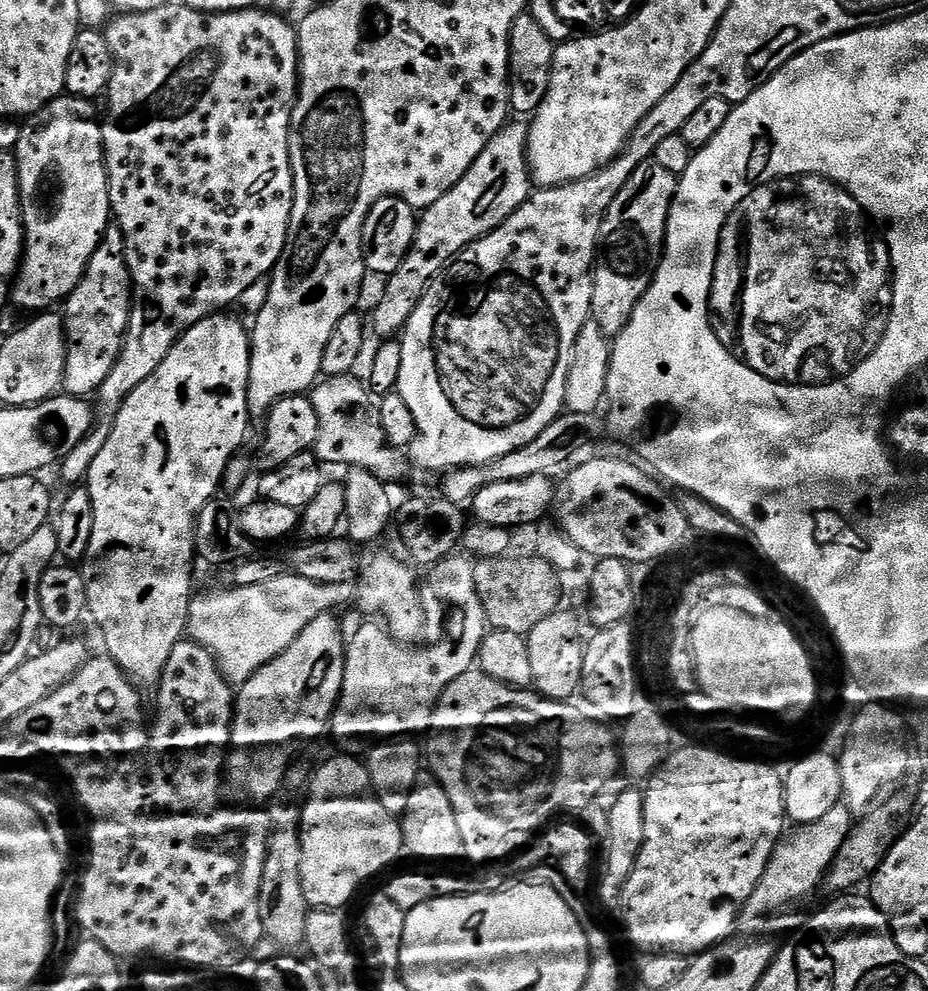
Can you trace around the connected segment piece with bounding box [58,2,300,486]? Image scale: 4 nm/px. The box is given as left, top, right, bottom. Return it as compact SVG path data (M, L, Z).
M170 2L166 6L162 6L158 10L150 10L149 12L125 12L117 15L115 18L109 19L106 25L106 35L108 37L108 45L112 54L112 77L108 83L106 93L106 101L108 100L108 117L105 115L102 120L104 130L104 161L108 167L108 193L110 194L110 206L112 207L112 216L114 217L115 227L122 230L124 235L124 257L126 258L126 266L128 273L132 275L132 313L128 319L128 329L124 335L124 345L118 354L118 362L114 362L114 370L110 374L106 374L106 382L102 382L98 393L98 411L96 413L96 422L92 425L92 432L78 446L74 446L74 450L70 450L70 454L59 465L58 471L62 479L68 483L68 486L76 486L87 477L90 466L94 466L94 458L98 458L98 453L101 452L102 446L106 446L106 438L110 438L110 430L116 421L118 410L126 402L126 398L138 386L142 386L142 382L146 382L146 378L150 378L150 374L154 374L154 370L158 370L158 366L162 366L162 362L166 358L166 354L170 354L170 350L181 338L186 334L186 330L193 328L198 322L202 322L208 316L217 315L227 304L235 305L242 294L246 294L246 289L254 282L265 279L275 268L277 262L282 258L282 250L288 241L288 223L290 222L290 214L292 213L292 155L290 154L290 126L292 125L292 111L296 105L296 97L300 94L300 41L298 32L295 27L292 28L287 24L283 15L277 14L275 11L267 10L268 12L260 12L259 7L245 8L243 12L199 12L196 8L187 8L182 2Z

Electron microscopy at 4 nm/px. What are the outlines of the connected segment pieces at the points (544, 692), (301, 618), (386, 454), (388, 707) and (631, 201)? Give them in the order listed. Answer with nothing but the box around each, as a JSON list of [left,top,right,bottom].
[[527,610,586,702],[186,574,354,686],[310,374,410,482],[330,554,490,744],[590,158,677,338]]

